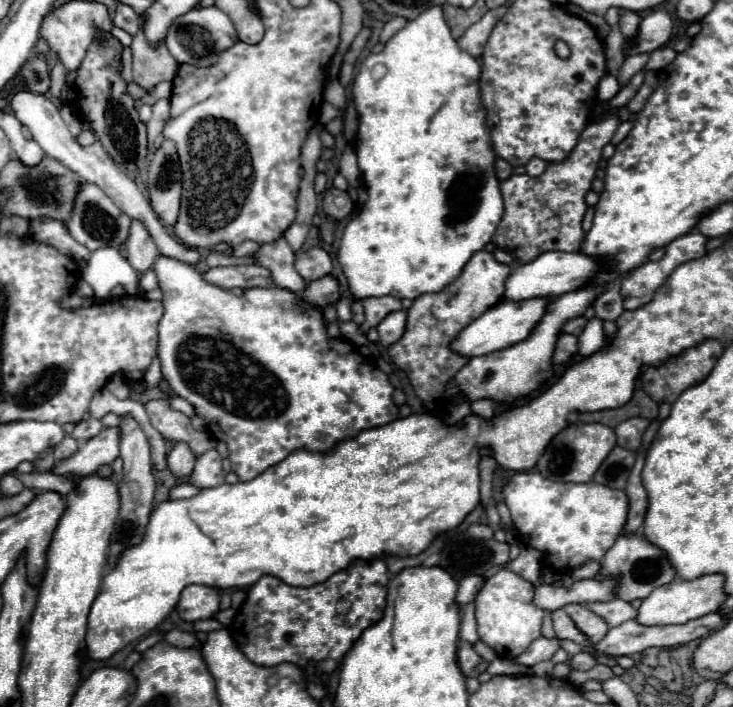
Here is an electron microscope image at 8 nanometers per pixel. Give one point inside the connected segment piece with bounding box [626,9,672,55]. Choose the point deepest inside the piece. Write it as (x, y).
(655, 30)

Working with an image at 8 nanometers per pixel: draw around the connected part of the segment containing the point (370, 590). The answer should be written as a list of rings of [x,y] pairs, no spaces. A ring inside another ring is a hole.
[[[358,559],[348,569],[338,571],[324,583],[312,587],[292,587],[272,575],[264,575],[258,579],[258,583],[254,583],[248,589],[248,597],[244,605],[238,609],[234,621],[228,625],[228,631],[236,641],[238,649],[254,665],[276,667],[280,663],[292,663],[306,671],[306,665],[314,661],[316,677],[322,677],[334,673],[342,665],[346,653],[352,649],[356,639],[360,639],[360,635],[368,627],[376,625],[382,619],[386,607],[386,593],[388,593],[388,571],[384,559],[368,559],[368,561]],[[342,603],[348,603],[344,611],[340,609]]]

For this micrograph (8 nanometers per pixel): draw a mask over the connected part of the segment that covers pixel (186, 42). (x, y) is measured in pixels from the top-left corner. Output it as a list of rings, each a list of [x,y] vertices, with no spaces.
[[[194,7],[188,13],[176,17],[168,29],[166,45],[172,57],[178,63],[192,63],[192,65],[212,65],[218,59],[218,53],[232,47],[232,43],[238,41],[236,29],[232,27],[232,21],[226,13],[222,13],[218,7]]]

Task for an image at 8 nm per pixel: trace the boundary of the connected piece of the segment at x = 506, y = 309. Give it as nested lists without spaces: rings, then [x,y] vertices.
[[[536,297],[536,299],[524,299],[524,301],[500,301],[496,307],[490,307],[480,319],[472,321],[464,331],[460,331],[458,339],[450,345],[452,351],[466,355],[466,357],[476,357],[476,355],[488,355],[506,347],[512,347],[534,331],[534,327],[542,321],[546,315],[546,309],[552,299],[548,297]]]

